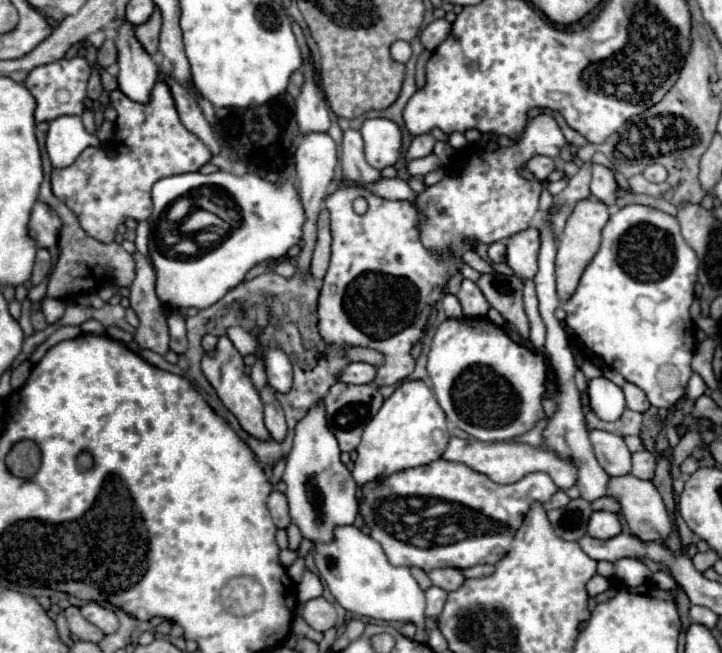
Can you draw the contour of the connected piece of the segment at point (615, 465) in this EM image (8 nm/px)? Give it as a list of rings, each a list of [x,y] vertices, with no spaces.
[[[591,431],[589,441],[599,465],[607,471],[607,475],[631,473],[631,453],[621,437],[607,431]]]

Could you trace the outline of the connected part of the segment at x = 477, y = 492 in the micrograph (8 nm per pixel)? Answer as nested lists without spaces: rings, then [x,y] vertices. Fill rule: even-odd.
[[[437,459],[429,465],[411,467],[397,471],[389,477],[365,483],[361,487],[361,503],[359,513],[365,525],[371,529],[371,537],[383,547],[391,565],[401,567],[419,567],[423,571],[441,569],[441,567],[457,567],[467,569],[479,563],[497,563],[511,549],[511,541],[521,527],[529,507],[533,503],[547,503],[551,495],[557,491],[555,483],[547,479],[543,473],[527,475],[519,483],[499,485],[493,483],[487,475],[473,471],[471,467],[447,459]],[[471,511],[483,513],[487,521],[471,521]]]

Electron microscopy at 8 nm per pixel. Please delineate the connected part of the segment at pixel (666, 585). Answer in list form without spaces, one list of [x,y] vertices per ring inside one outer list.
[[[657,571],[657,573],[653,573],[653,577],[651,577],[655,583],[657,583],[657,587],[659,589],[667,589],[667,591],[675,591],[675,581],[673,581],[673,577],[669,575],[669,573],[661,573],[661,571]]]

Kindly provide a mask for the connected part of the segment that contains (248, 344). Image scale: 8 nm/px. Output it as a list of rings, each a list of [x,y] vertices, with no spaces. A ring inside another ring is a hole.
[[[231,327],[227,331],[227,337],[233,341],[233,345],[237,347],[237,351],[241,355],[249,355],[257,351],[257,339],[255,335],[251,335],[251,331],[243,329],[243,327]]]

